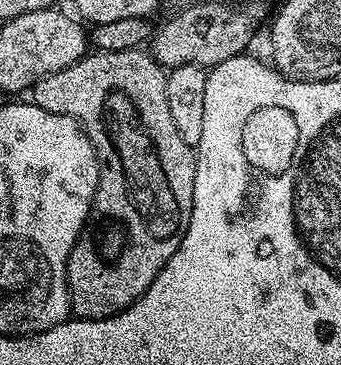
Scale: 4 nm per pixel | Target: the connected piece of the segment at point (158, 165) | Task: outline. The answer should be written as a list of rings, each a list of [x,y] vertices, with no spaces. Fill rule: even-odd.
[[[146,49],[99,51],[83,55],[80,61],[38,79],[32,101],[40,109],[57,115],[71,115],[82,126],[98,155],[98,188],[90,215],[78,235],[66,262],[70,310],[80,319],[103,319],[131,307],[156,281],[172,253],[186,236],[192,217],[192,193],[196,185],[195,148],[186,144],[176,130],[168,109],[166,71]]]

